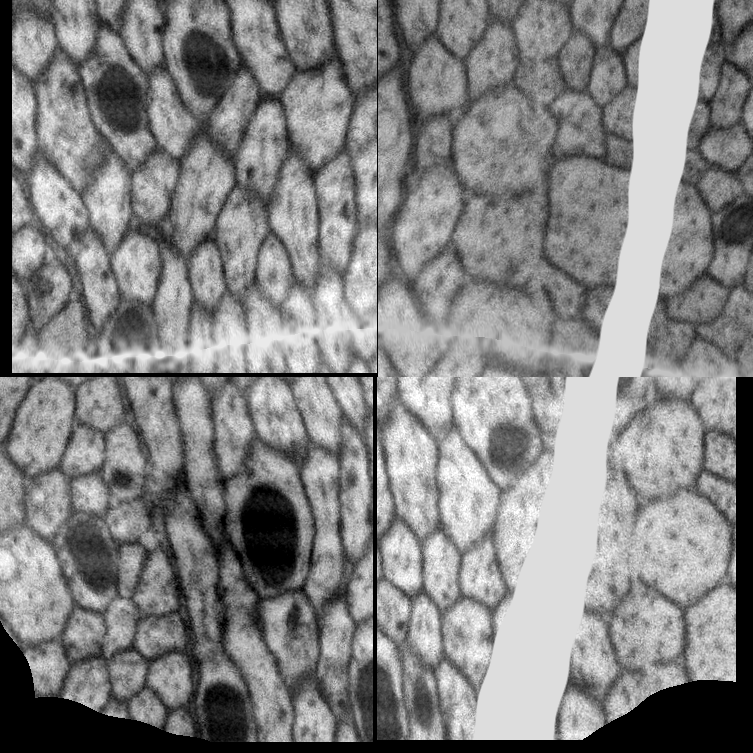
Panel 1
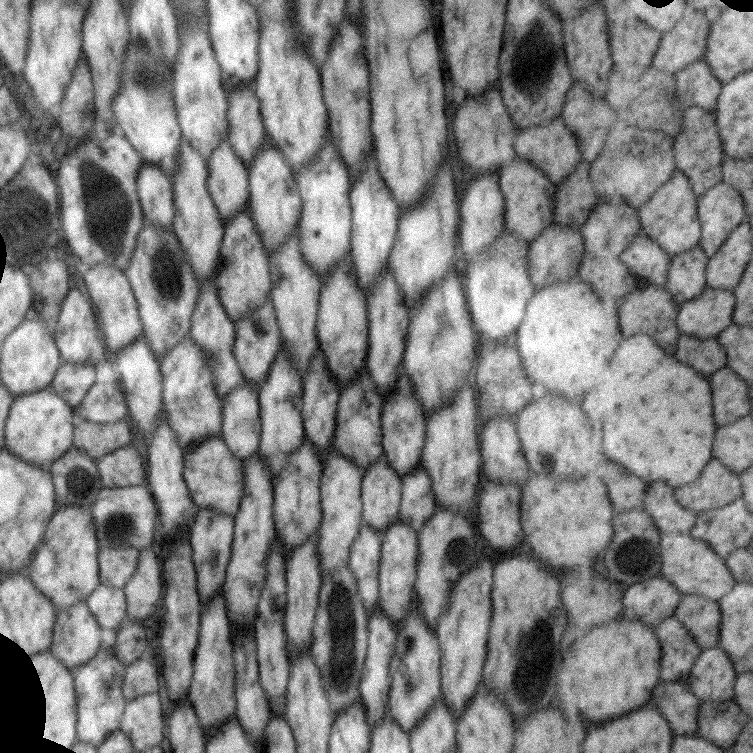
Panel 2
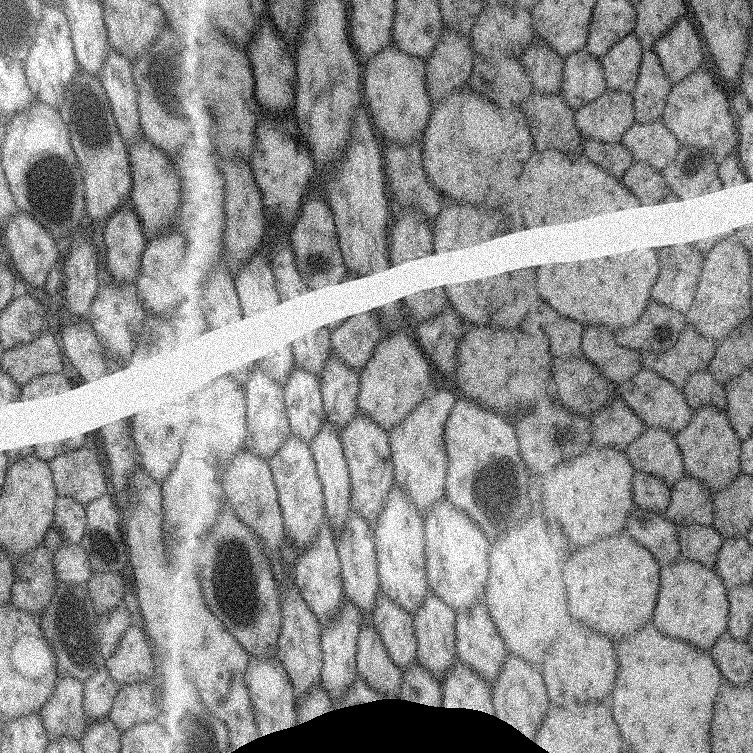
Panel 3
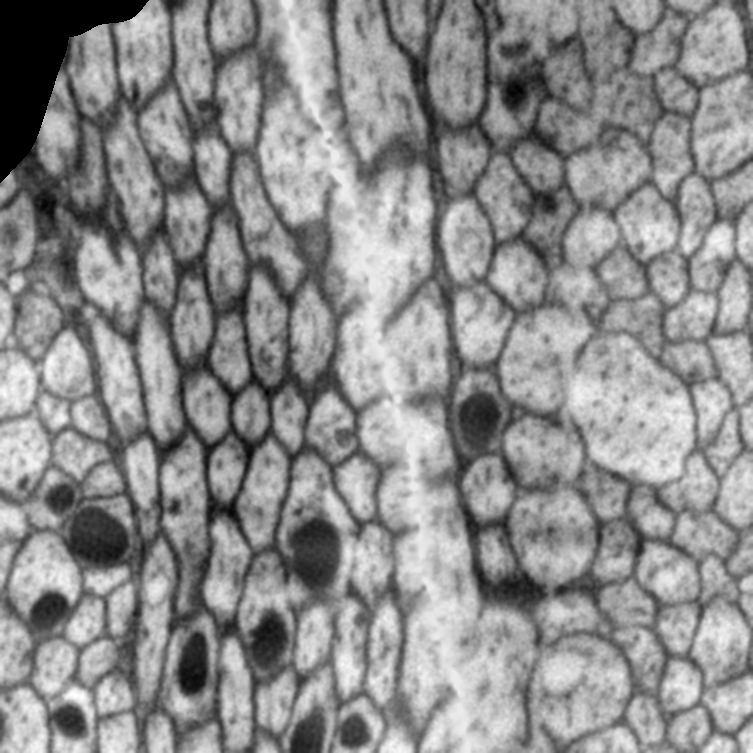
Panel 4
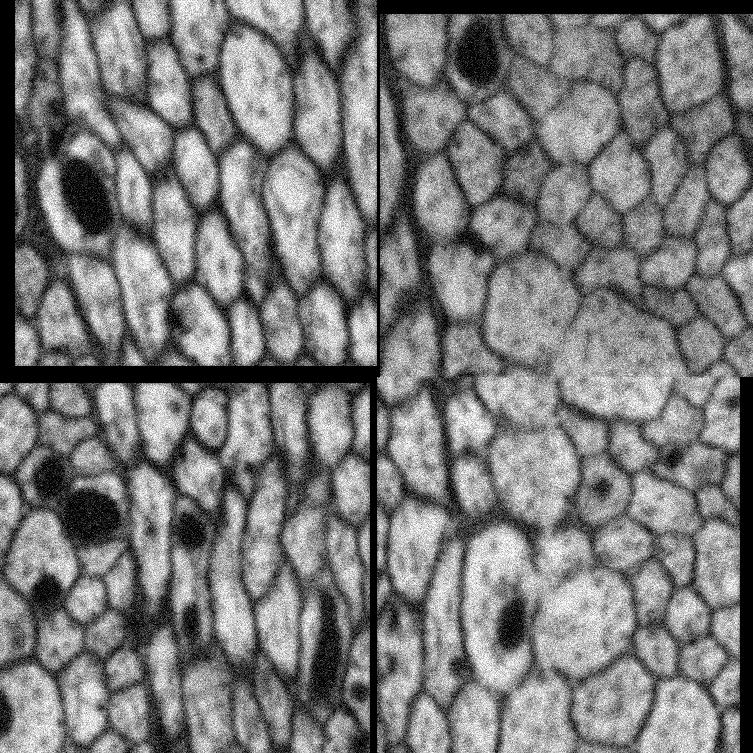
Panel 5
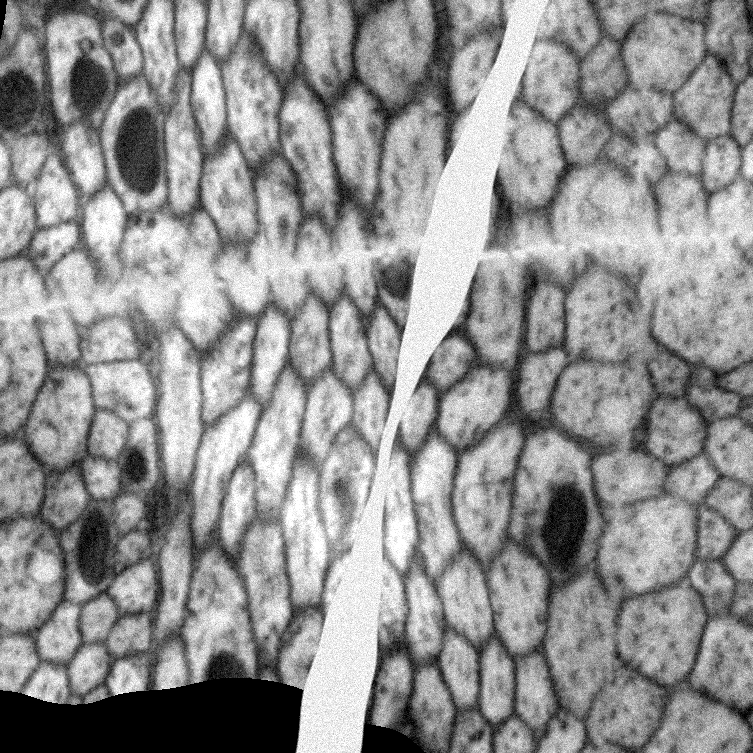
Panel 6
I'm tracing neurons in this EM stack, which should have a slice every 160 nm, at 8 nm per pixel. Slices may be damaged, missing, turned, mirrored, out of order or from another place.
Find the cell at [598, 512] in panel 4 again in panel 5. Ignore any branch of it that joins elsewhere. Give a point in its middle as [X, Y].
[592, 434]

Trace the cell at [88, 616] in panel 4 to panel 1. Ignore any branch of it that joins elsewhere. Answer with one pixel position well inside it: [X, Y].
[90, 495]

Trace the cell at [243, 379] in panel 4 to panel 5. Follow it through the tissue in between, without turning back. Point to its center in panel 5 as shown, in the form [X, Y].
[218, 260]

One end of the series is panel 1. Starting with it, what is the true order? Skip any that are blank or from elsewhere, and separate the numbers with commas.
1, 3, 6, 2, 5, 4

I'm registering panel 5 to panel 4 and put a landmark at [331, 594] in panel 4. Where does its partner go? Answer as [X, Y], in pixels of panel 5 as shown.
[329, 557]

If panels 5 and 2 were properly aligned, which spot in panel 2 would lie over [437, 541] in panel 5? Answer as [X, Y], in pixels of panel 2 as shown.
[470, 595]

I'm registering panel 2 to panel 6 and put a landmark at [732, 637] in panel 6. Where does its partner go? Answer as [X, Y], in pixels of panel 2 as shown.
[695, 743]

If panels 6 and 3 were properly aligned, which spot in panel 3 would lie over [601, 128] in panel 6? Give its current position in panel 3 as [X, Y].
[464, 74]

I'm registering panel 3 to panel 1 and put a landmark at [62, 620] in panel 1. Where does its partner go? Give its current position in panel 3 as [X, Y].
[38, 675]

